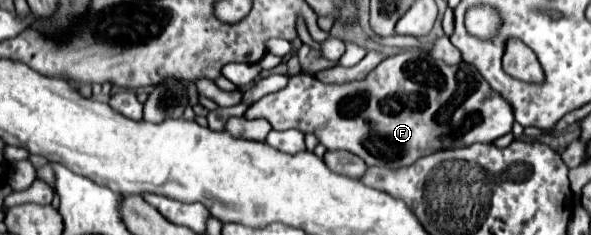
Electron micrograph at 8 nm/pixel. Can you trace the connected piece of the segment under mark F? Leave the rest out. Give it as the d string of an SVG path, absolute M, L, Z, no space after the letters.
M425 50L399 52L395 56L389 56L365 80L347 82L341 86L323 84L309 74L291 76L289 84L283 90L267 94L251 104L245 112L245 118L265 118L275 130L295 128L303 134L315 134L327 150L347 150L359 156L367 166L383 168L411 166L421 156L447 148L459 148L463 144L491 144L499 136L509 134L515 122L511 106L507 106L507 102L503 102L499 94L489 90L487 82L479 78L479 72L473 66L467 66L465 62L461 62L459 66L447 66L445 62L435 62L435 58L431 58Z

